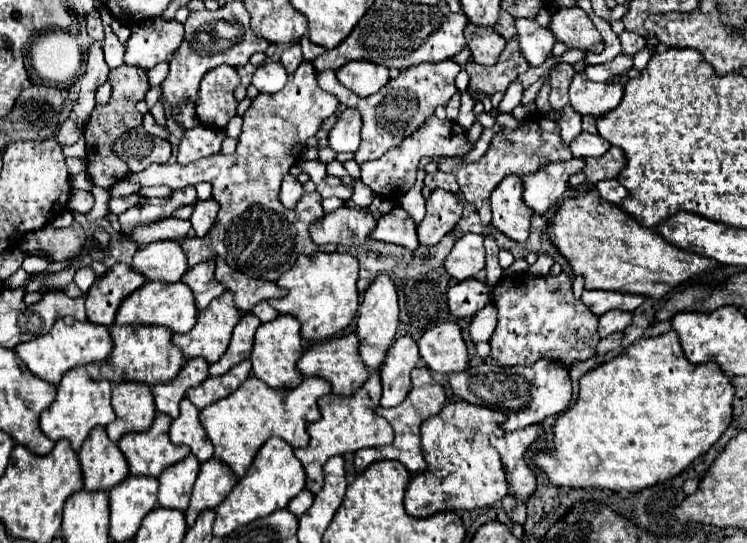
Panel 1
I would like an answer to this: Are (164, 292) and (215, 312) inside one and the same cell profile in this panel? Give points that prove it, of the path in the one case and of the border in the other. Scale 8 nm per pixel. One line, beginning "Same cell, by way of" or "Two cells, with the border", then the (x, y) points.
Two cells, with the border (173, 333), (187, 333), (188, 331), (191, 331), (194, 328), (194, 325), (196, 325), (197, 323), (197, 316), (199, 310)

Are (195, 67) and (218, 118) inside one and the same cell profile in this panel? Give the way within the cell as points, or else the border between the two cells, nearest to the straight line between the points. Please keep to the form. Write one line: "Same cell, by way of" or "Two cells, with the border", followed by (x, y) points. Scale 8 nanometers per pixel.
Two cells, with the border (199, 124), (196, 117), (195, 100), (199, 93), (202, 77), (214, 69), (214, 67), (218, 67), (218, 65), (228, 64), (237, 68)

